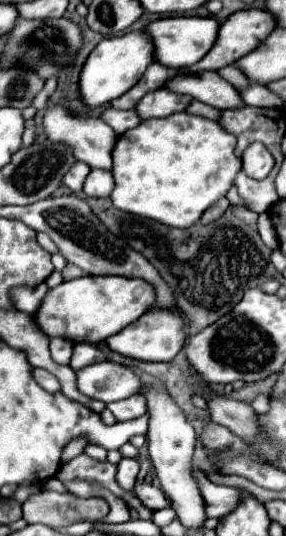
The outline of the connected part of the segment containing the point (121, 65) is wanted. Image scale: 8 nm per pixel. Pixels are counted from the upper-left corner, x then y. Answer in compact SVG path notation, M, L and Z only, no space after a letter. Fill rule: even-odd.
M130 31L120 37L104 37L94 47L94 51L88 55L88 59L80 71L78 87L80 87L82 103L90 109L108 105L112 99L124 95L128 89L132 89L152 61L154 61L152 41L148 35L144 35L144 31Z

